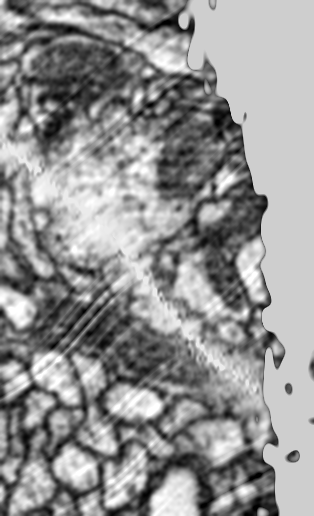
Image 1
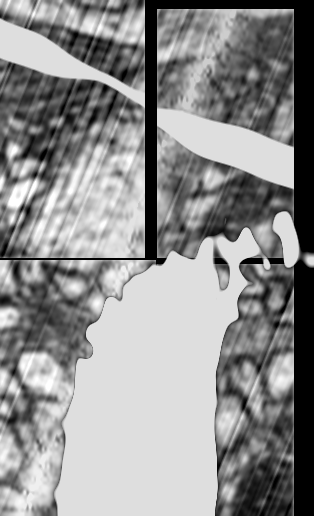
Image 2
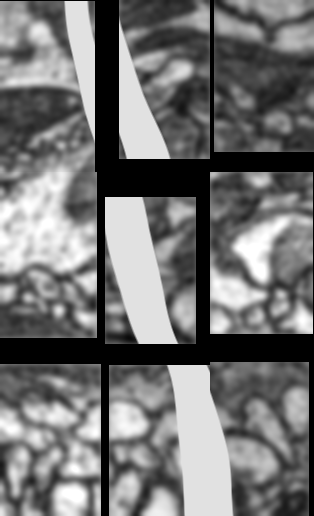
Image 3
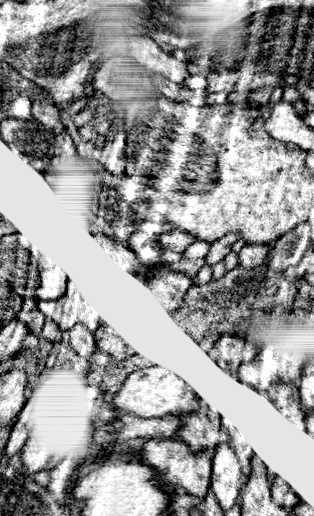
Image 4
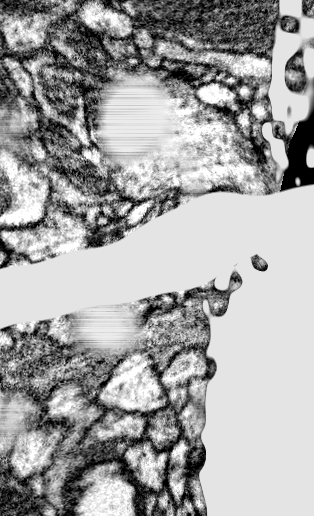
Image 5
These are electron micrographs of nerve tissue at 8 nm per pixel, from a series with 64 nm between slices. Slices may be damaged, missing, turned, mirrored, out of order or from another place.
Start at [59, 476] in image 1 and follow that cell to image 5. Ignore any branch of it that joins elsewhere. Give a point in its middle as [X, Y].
[177, 471]

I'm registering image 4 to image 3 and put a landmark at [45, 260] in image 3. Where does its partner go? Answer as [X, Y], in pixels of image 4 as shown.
[229, 221]

